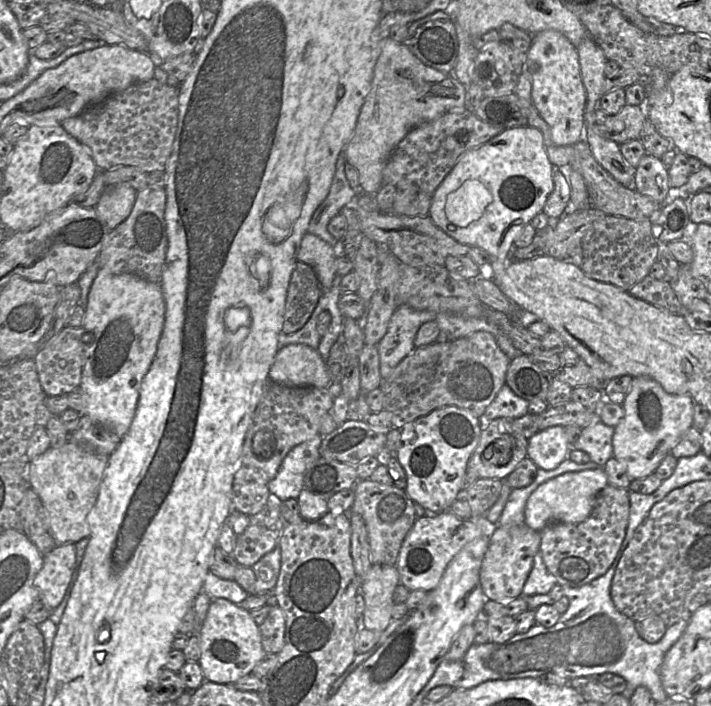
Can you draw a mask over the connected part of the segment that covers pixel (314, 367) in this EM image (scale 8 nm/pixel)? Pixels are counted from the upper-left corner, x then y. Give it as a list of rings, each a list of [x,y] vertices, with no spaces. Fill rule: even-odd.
[[[288,344],[280,347],[269,370],[270,381],[294,387],[327,388],[331,384],[326,362],[319,352],[304,344]]]

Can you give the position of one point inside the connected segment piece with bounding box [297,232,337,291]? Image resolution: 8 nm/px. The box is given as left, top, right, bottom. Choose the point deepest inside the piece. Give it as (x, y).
(315, 252)

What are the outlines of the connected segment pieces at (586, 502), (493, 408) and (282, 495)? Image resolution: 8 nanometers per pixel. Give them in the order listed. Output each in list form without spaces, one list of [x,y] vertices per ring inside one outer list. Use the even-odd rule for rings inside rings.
[[[603,467],[567,472],[554,477],[541,484],[529,496],[524,511],[525,524],[540,532],[551,523],[581,523],[592,512],[598,493],[608,484],[608,478]]]
[[[504,385],[493,402],[486,408],[482,417],[482,423],[490,422],[497,418],[518,419],[526,414],[529,402],[517,396],[508,385]]]
[[[322,435],[293,447],[284,457],[276,476],[267,484],[270,493],[284,501],[297,499],[304,488],[304,478],[311,464],[320,457]]]

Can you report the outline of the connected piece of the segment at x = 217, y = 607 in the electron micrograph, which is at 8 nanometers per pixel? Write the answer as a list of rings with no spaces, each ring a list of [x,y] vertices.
[[[224,598],[212,599],[199,631],[199,639],[199,665],[205,680],[213,683],[233,685],[251,673],[266,654],[259,625],[253,620],[250,612]]]

